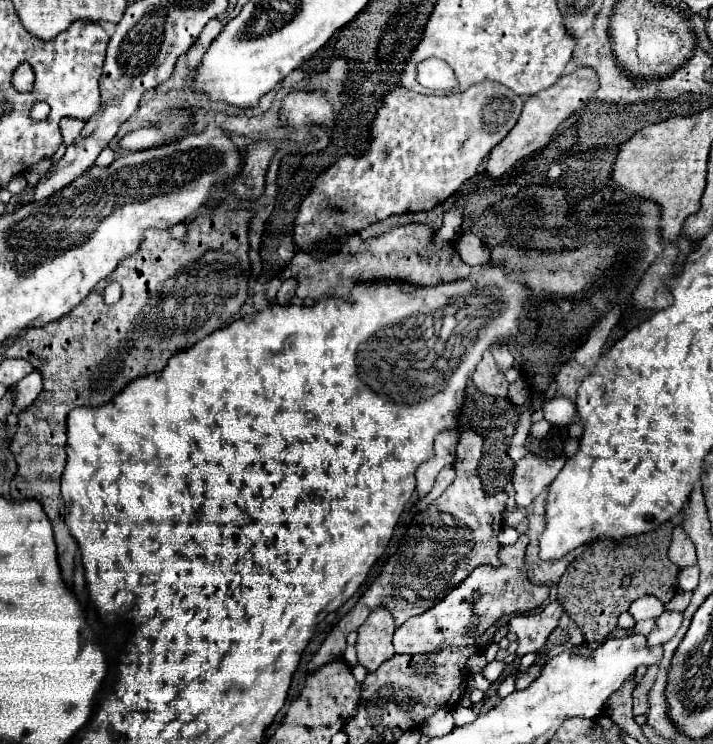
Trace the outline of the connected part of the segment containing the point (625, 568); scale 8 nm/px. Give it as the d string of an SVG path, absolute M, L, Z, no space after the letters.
M665 522L653 532L623 540L619 544L605 540L593 542L569 564L557 584L557 600L563 604L569 618L581 628L585 642L603 640L617 626L619 614L629 610L631 602L637 598L653 594L667 604L675 596L679 568L667 558L673 528L673 522Z

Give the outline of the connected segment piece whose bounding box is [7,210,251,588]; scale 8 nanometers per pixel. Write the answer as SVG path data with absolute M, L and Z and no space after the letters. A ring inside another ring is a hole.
M229 210L229 212L223 212L223 214L199 214L197 218L193 218L187 226L187 236L185 240L177 240L177 238L171 238L167 232L159 232L159 230L149 230L145 232L143 236L143 242L139 246L139 250L125 258L121 262L121 266L117 266L117 270L107 278L107 280L101 280L89 294L89 298L85 298L85 302L81 302L79 306L75 306L75 310L71 310L69 314L65 314L65 318L59 318L57 322L49 322L41 328L29 328L23 336L19 336L13 346L7 348L7 358L23 358L27 362L31 362L35 366L35 370L39 370L43 374L43 392L39 394L39 398L35 400L35 404L31 404L27 410L23 410L19 414L19 428L11 440L11 454L15 456L17 460L17 474L15 478L11 480L11 500L13 502L21 502L21 500L37 500L47 518L51 520L51 526L53 526L53 534L55 534L55 544L57 544L57 558L59 558L59 568L61 568L61 574L63 574L63 580L65 584L71 588L71 580L73 580L73 566L75 566L75 556L77 556L77 542L75 538L69 534L67 526L65 526L65 504L63 504L63 498L61 498L61 476L63 476L63 470L65 470L65 462L67 462L67 452L65 452L65 444L67 444L67 414L75 408L75 406L89 406L89 408L95 408L95 406L103 406L107 402L111 402L129 382L137 380L137 378L143 378L145 374L155 374L155 372L161 372L167 364L167 360L181 352L181 350L187 350L191 348L193 344L197 344L199 340L203 340L205 336L209 336L211 332L215 332L217 328L223 328L225 322L235 316L241 306L245 304L247 300L247 282L249 282L249 270L251 270L251 264L249 264L249 242L247 242L247 220L251 218L251 212L249 210ZM111 280L117 280L121 286L123 286L123 296L117 304L113 306L105 306L103 304L103 298L101 298L101 292L105 288L105 284L109 284Z

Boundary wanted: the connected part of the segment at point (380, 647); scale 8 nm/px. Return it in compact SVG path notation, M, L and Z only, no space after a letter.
M385 608L373 610L361 626L357 640L357 658L359 664L367 668L367 672L375 672L385 660L395 656L393 632L395 622Z

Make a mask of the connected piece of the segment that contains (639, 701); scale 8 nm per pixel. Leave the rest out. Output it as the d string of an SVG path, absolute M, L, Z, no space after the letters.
M649 672L633 690L633 714L645 714L647 710L647 690L653 682L653 672Z

